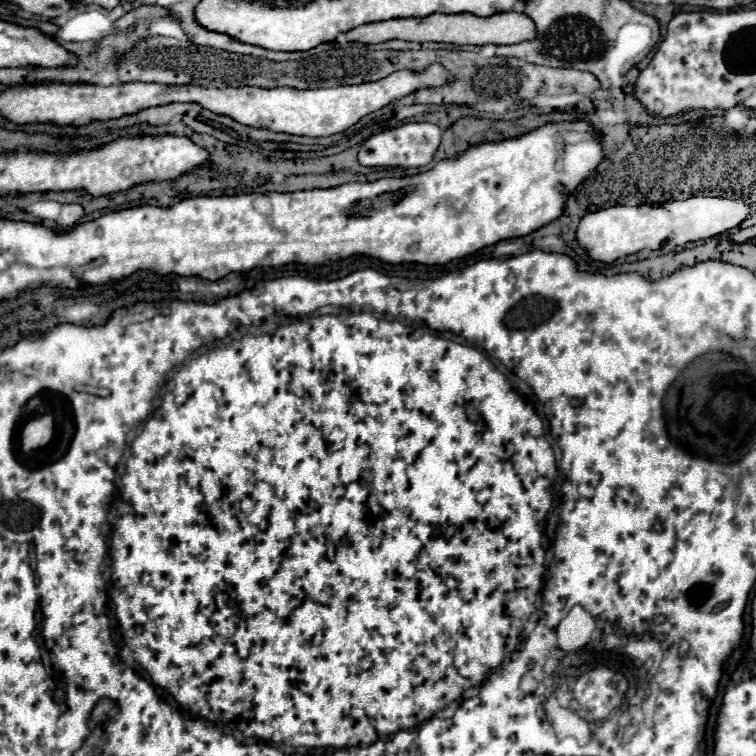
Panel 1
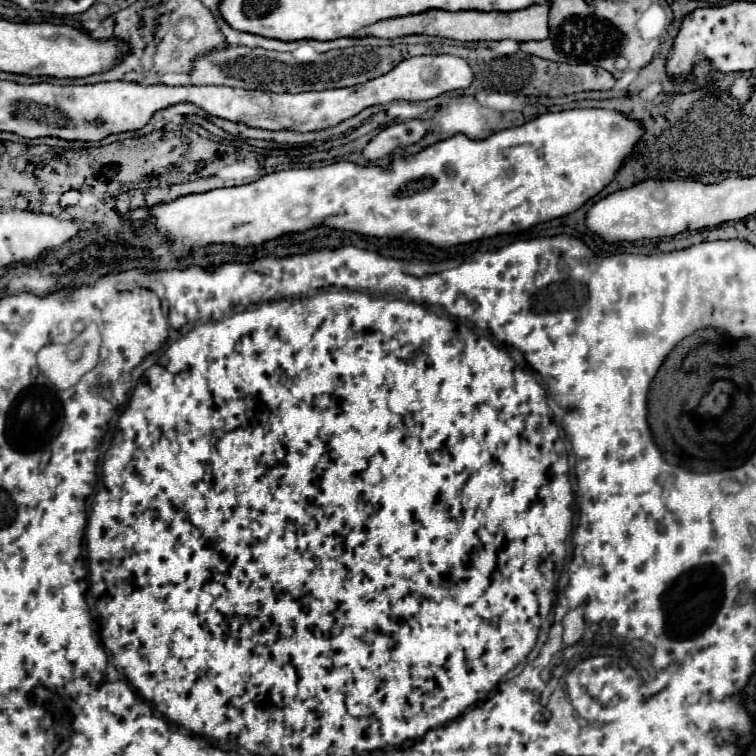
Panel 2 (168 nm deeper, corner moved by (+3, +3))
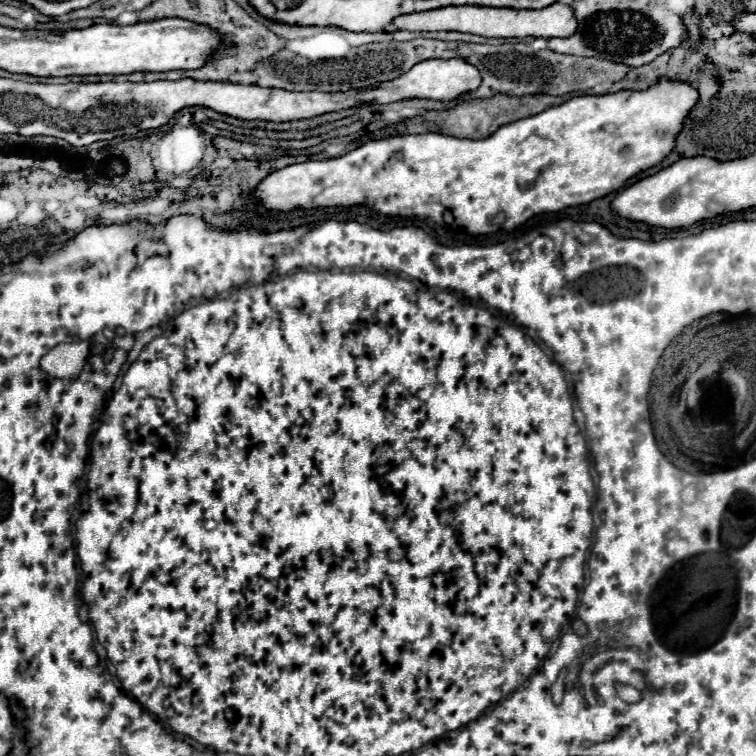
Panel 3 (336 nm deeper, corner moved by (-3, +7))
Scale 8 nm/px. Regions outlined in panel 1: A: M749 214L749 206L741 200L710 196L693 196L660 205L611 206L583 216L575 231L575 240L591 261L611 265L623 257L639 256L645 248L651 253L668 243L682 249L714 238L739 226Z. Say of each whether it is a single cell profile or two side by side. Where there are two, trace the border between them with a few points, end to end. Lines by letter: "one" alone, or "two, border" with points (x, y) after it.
A: one

